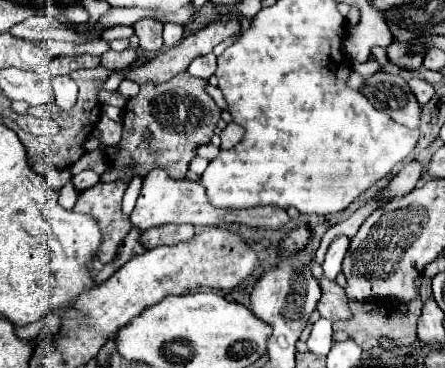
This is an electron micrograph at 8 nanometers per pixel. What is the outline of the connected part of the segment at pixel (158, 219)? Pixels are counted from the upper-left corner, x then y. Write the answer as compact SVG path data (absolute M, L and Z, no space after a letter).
M154 169L150 171L150 175L144 179L142 183L142 191L140 197L136 201L134 211L130 213L130 223L132 227L146 231L152 227L162 227L168 223L190 223L190 225L220 225L220 223L244 223L244 225L252 225L252 227L268 227L268 229L280 229L282 225L290 223L290 217L286 215L286 211L282 207L250 207L250 209L220 209L208 203L206 199L206 191L202 189L200 183L196 181L170 181L170 177L166 177L166 171L162 169Z

